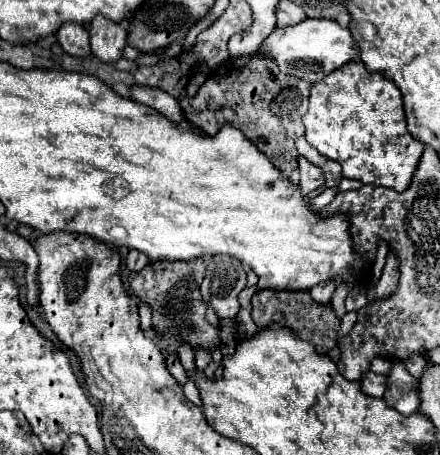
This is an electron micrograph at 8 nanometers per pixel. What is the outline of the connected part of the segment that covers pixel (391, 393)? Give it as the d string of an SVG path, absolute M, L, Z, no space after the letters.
M393 361L393 371L387 375L387 379L389 389L383 395L387 405L403 415L413 415L419 411L419 381L405 369L403 361Z

